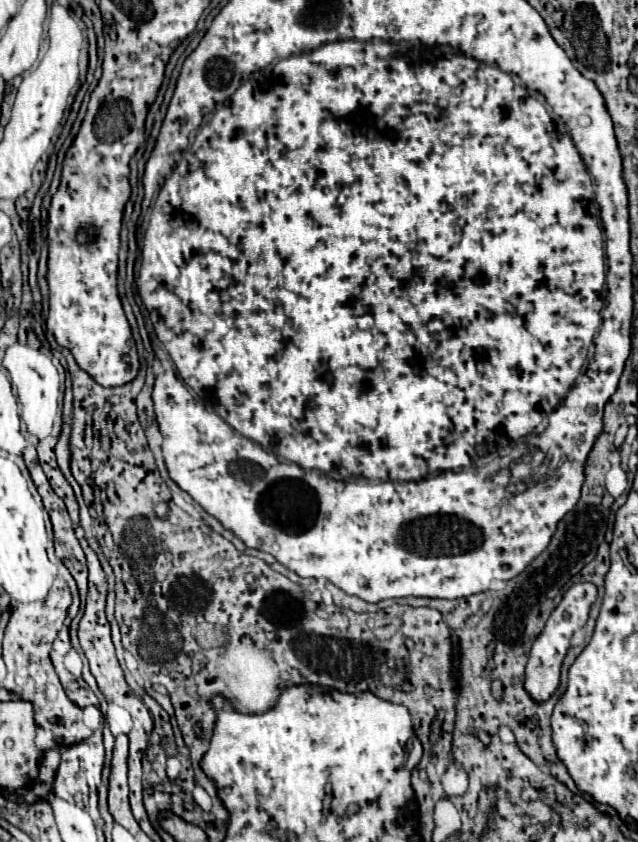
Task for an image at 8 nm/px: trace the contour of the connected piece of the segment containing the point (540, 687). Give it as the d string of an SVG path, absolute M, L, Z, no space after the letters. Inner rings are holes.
M578 582L574 586L568 588L568 592L564 594L562 602L556 606L556 610L550 614L544 632L536 638L536 642L532 644L532 650L528 654L528 664L526 664L526 678L524 678L524 688L526 692L532 696L532 700L536 702L544 702L548 700L558 684L560 684L560 668L562 668L562 660L570 650L570 638L576 630L584 628L586 620L588 620L588 612L592 602L596 600L596 586L592 582Z

